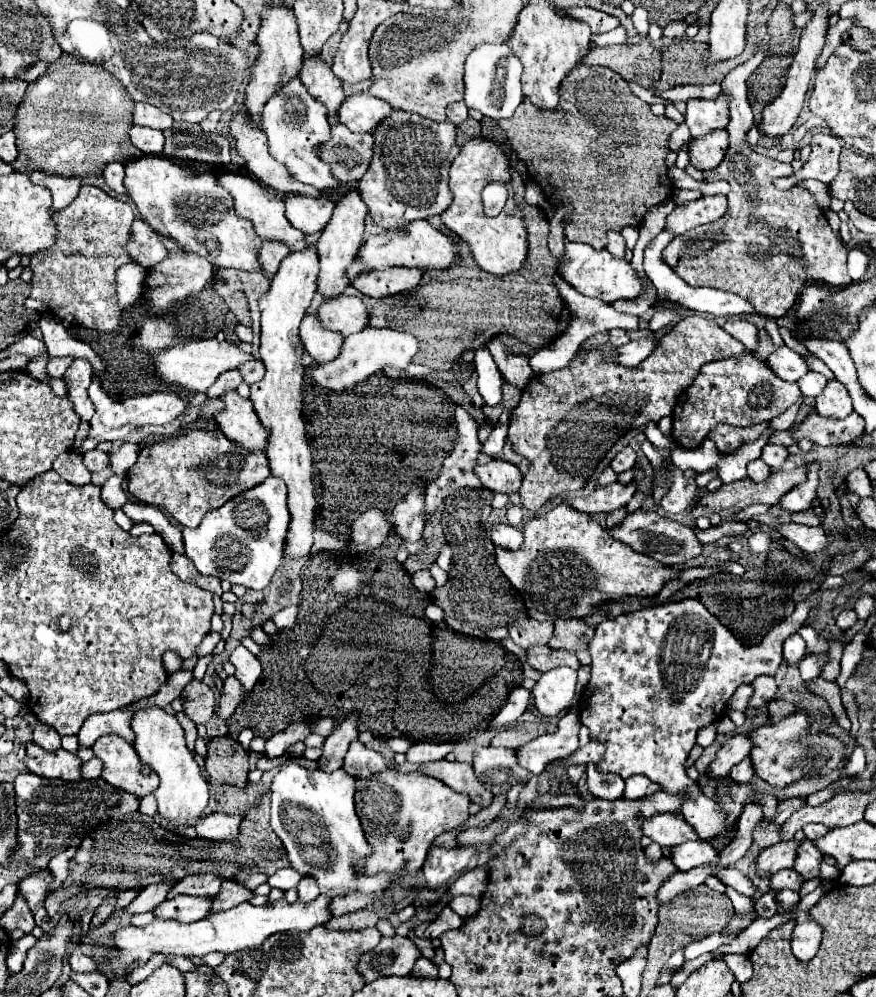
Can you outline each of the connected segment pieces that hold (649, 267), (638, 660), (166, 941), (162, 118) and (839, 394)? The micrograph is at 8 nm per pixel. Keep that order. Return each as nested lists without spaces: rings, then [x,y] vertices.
[[[664,231],[664,233],[660,233],[660,235],[656,235],[650,243],[648,243],[648,247],[646,247],[646,251],[644,251],[644,271],[646,271],[646,277],[654,283],[654,287],[656,287],[656,291],[658,291],[658,295],[660,297],[664,297],[668,303],[676,303],[676,305],[682,305],[682,307],[686,307],[686,309],[692,309],[692,311],[698,311],[698,313],[708,313],[708,315],[712,315],[712,317],[724,317],[724,319],[728,319],[728,317],[740,317],[740,315],[746,315],[746,317],[750,317],[750,315],[760,315],[760,317],[764,317],[762,313],[758,313],[744,297],[740,297],[740,295],[734,295],[734,293],[728,293],[728,291],[714,291],[714,289],[706,289],[706,287],[690,287],[690,285],[686,285],[674,271],[670,271],[670,267],[666,267],[666,263],[662,263],[662,251],[664,251],[664,247],[674,239],[676,235],[674,233],[670,233],[670,231]]]
[[[816,593],[804,595],[796,611],[776,625],[760,645],[744,647],[700,601],[682,599],[676,603],[648,607],[636,613],[606,619],[596,627],[594,639],[588,643],[592,657],[592,677],[580,699],[580,723],[588,727],[590,739],[604,745],[604,757],[596,763],[600,773],[616,773],[628,779],[636,773],[646,775],[664,791],[684,791],[690,787],[684,763],[696,743],[700,729],[726,715],[726,703],[742,683],[752,683],[760,675],[774,675],[782,663],[782,643],[798,631],[812,609],[820,603]]]
[[[320,895],[316,901],[304,905],[302,901],[296,901],[294,905],[288,905],[286,899],[280,899],[276,903],[266,903],[262,907],[254,907],[250,903],[240,903],[228,911],[218,911],[206,919],[194,921],[194,923],[180,923],[172,919],[154,919],[146,927],[120,927],[108,937],[100,937],[96,941],[92,959],[96,965],[96,971],[102,973],[108,981],[116,977],[126,977],[136,967],[142,967],[152,959],[152,955],[182,955],[182,957],[204,957],[208,953],[234,953],[246,947],[260,947],[264,939],[268,939],[274,933],[286,933],[286,931],[310,931],[316,925],[324,925],[330,919],[328,903],[332,895]]]
[[[136,103],[134,105],[134,123],[164,131],[164,129],[172,127],[172,117],[162,113],[160,109],[156,109],[150,103]]]
[[[830,381],[826,385],[826,389],[822,391],[822,395],[816,397],[814,409],[822,417],[844,419],[852,413],[852,399],[850,399],[846,387],[842,387],[842,383]]]

